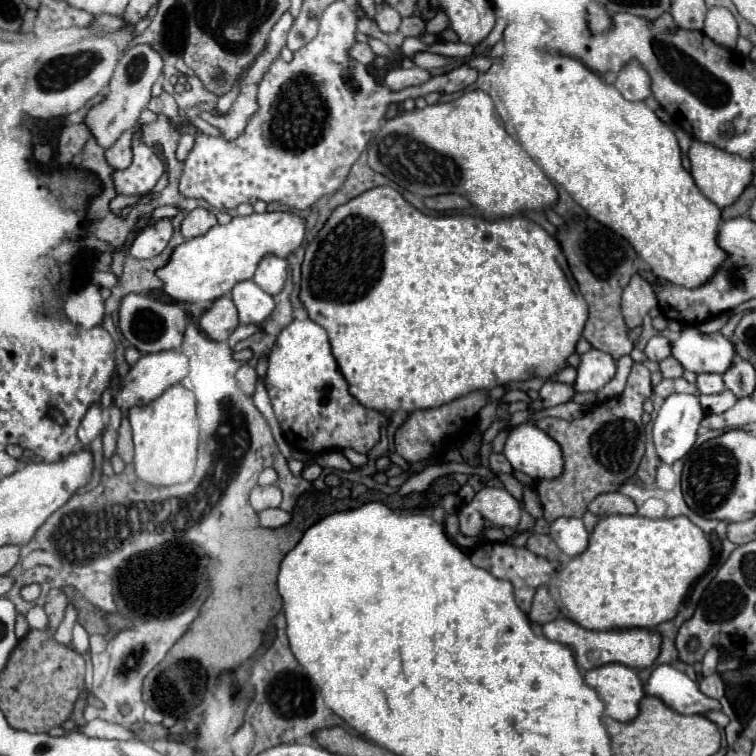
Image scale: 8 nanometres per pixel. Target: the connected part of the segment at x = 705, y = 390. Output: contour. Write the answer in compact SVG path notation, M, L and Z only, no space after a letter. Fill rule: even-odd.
M698 374L696 386L700 394L720 394L724 390L724 382L720 374Z

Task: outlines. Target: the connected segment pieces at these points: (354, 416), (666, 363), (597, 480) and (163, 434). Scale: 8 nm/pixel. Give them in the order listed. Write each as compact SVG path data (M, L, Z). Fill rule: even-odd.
M310 318L292 320L280 330L268 356L264 384L282 434L294 450L322 454L352 448L360 454L368 454L380 440L380 426L388 424L388 418L364 408L350 396L348 384L332 356L326 330Z
M666 358L666 360L662 360L662 364L660 364L660 372L664 374L664 378L678 378L678 376L682 376L684 368L682 368L682 364L680 364L678 360Z
M634 364L624 392L588 410L582 418L578 418L578 422L574 420L568 422L550 416L538 418L534 422L540 430L544 430L550 438L554 438L560 444L564 456L564 472L558 478L542 480L536 486L544 508L544 518L548 522L560 516L582 518L590 498L602 492L618 490L620 484L636 472L644 456L644 440L646 440L644 424L640 420L644 412L642 404L646 398L650 398L650 394L652 394L652 384L650 384L648 368L644 364Z
M182 384L170 386L162 396L146 406L130 408L128 420L134 436L134 468L136 478L150 486L172 486L188 482L196 472L196 452L200 450L200 418L196 413L196 398Z

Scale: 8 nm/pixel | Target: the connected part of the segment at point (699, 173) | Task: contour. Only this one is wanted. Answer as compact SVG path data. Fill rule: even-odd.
M692 140L692 146L688 150L688 158L690 158L690 164L692 164L690 174L692 174L694 182L696 182L696 186L718 208L730 206L744 192L744 188L752 182L754 168L752 168L750 160L746 160L746 158L742 158L738 154L730 154L726 150L720 150L716 146L712 146L712 144Z

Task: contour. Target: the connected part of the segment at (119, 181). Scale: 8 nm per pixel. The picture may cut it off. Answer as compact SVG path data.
M140 132L132 136L132 154L134 158L128 168L112 172L116 192L124 196L140 196L150 192L162 174L160 158L142 142Z

